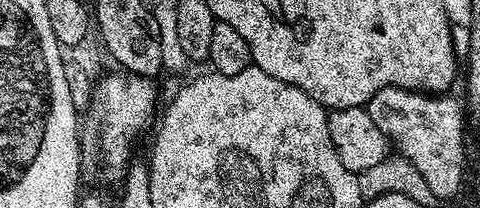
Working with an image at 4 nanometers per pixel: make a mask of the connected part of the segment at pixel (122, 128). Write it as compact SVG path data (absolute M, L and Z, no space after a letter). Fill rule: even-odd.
M115 72L106 74L97 85L95 82L90 98L92 97L92 117L96 120L96 141L100 144L100 161L104 164L104 173L108 177L120 179L133 160L132 144L135 143L136 136L146 132L148 124L150 129L157 116L157 82L150 77L138 77L135 73Z

